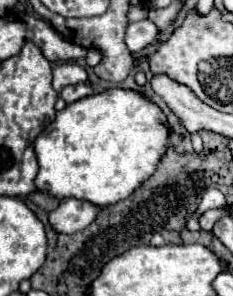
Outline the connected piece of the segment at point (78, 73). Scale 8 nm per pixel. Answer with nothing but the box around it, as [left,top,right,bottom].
[53,63,87,93]

